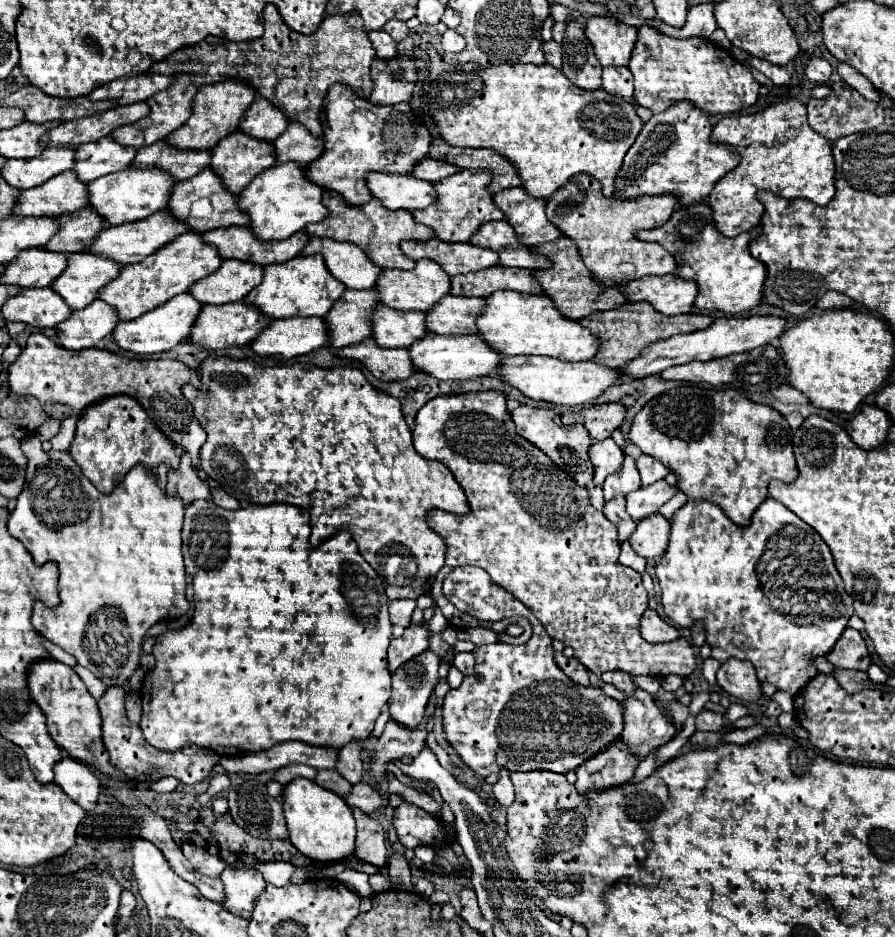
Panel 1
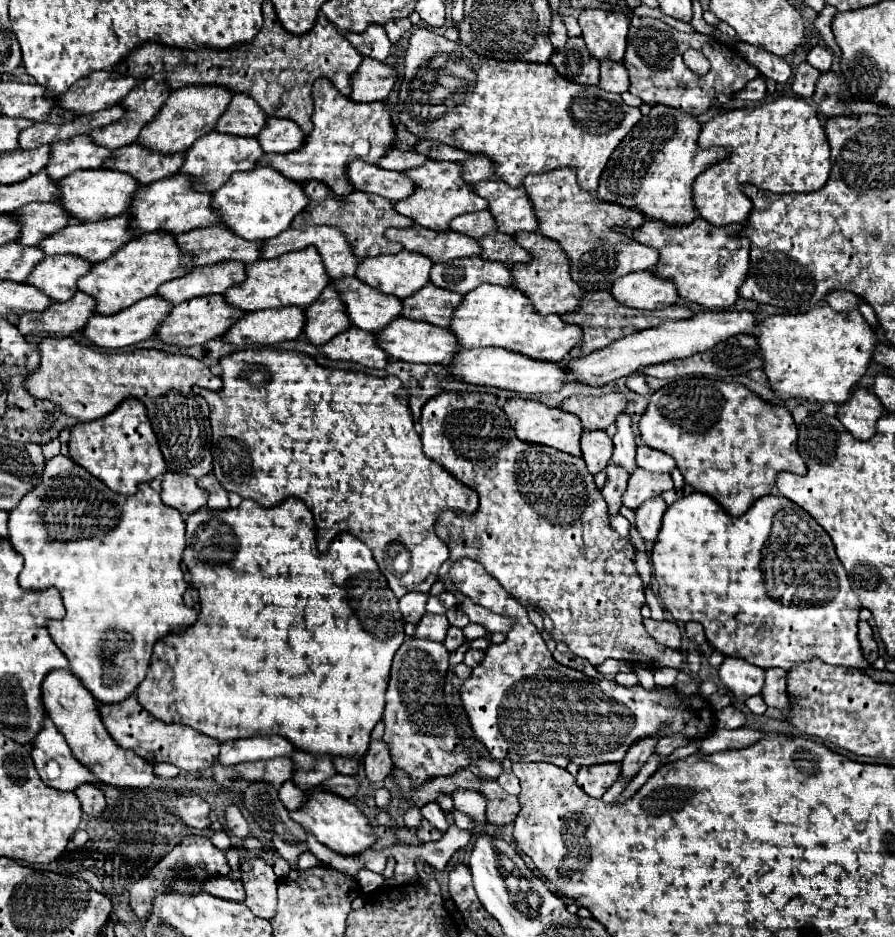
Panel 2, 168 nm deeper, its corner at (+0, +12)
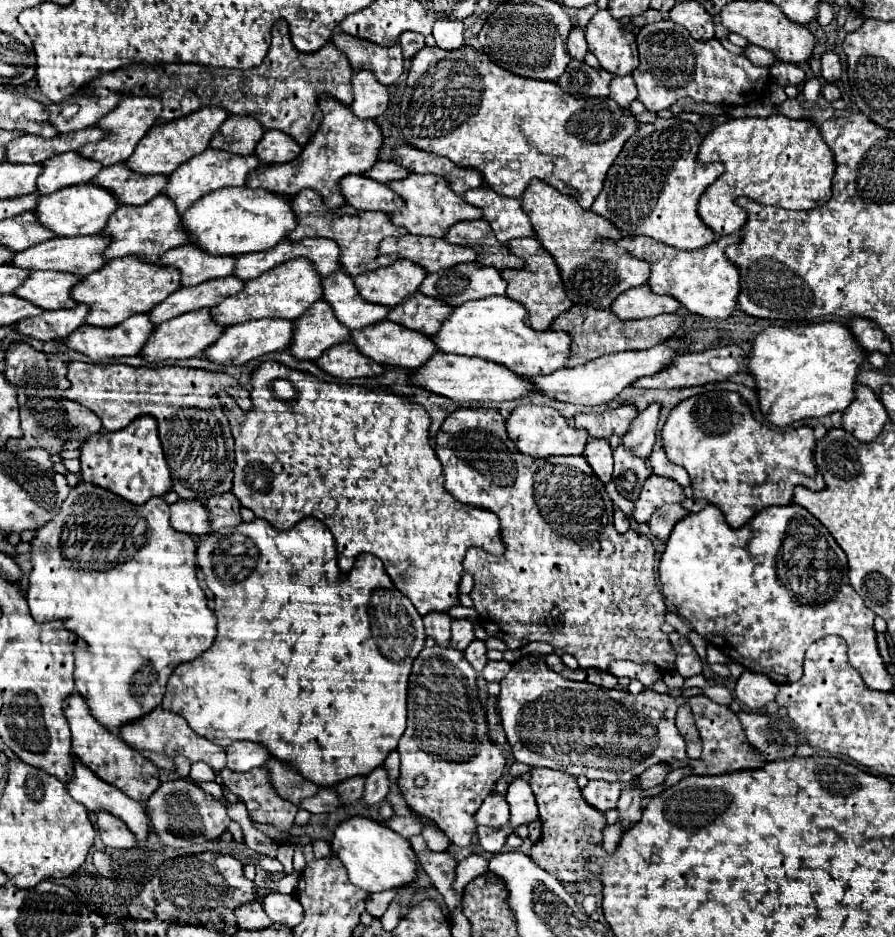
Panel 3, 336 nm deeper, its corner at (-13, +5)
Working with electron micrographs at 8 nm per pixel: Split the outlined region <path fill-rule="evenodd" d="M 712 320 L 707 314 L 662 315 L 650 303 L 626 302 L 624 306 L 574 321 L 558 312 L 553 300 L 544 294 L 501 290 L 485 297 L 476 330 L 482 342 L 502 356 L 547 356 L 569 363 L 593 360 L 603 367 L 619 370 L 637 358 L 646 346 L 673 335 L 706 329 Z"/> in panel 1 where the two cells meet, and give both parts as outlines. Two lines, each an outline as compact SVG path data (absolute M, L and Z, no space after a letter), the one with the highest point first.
M501 290L485 297L485 307L476 319L478 337L502 356L547 356L569 363L591 361L597 354L600 340L582 327L581 322L568 319L554 307L544 294Z
M626 302L624 306L594 313L585 319L579 319L579 322L581 322L582 327L587 327L587 330L600 340L593 361L602 364L603 367L619 370L620 367L626 366L632 359L637 358L646 346L669 339L673 335L706 329L712 324L712 320L713 318L707 314L700 315L697 313L685 313L676 316L662 315L662 313L655 311L650 303Z

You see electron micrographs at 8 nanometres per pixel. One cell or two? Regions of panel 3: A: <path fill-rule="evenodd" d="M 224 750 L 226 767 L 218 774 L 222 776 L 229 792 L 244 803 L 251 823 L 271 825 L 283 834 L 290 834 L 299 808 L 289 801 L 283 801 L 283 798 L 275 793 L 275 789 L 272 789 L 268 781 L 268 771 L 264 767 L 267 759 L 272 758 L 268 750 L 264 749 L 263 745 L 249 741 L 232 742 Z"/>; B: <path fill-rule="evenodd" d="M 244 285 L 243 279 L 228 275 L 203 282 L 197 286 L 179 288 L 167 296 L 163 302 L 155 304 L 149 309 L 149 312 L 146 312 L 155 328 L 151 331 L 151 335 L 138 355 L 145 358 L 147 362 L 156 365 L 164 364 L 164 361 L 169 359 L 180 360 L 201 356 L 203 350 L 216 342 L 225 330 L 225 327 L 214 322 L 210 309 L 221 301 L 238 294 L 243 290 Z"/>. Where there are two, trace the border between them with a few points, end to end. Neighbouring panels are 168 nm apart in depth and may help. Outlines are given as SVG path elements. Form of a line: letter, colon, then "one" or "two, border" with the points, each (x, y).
A: two, border (226, 766), (228, 769), (235, 771), (248, 770), (260, 765), (263, 766)
B: two, border (209, 309), (192, 309), (155, 325)

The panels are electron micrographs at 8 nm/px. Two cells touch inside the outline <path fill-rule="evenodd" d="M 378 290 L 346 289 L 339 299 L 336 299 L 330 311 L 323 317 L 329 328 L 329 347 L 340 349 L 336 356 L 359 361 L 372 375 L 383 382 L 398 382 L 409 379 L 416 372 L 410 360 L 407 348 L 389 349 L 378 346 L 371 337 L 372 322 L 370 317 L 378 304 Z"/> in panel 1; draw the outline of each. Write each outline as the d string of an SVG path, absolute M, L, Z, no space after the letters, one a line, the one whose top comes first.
M346 289L323 317L329 328L329 347L342 349L371 336L370 317L378 304L378 290Z
M371 336L355 345L342 347L335 355L359 361L376 379L383 382L406 380L416 372L407 348L382 348Z

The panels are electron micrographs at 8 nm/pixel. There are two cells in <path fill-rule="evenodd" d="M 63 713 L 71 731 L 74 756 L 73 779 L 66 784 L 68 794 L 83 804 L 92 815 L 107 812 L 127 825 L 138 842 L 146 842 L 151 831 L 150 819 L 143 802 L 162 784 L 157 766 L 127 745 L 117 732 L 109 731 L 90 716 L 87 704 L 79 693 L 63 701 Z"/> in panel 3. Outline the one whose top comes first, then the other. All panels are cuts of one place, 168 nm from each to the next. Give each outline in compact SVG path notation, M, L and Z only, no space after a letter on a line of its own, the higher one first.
M79 693L71 694L66 701L63 701L63 713L71 731L72 755L96 777L139 803L147 801L162 784L162 777L159 778L162 772L157 766L144 758L140 751L128 746L123 739L120 739L117 732L109 731L95 721Z
M74 757L73 779L66 784L66 788L68 794L71 795L76 802L83 804L92 815L102 811L107 812L124 822L124 825L127 825L127 829L131 830L138 842L146 842L151 831L151 825L148 813L146 813L146 807L144 807L143 803L132 800L132 798L129 798L129 796L121 792L121 790L111 787L107 782L103 782L101 778L92 774L91 770L87 769L83 764L80 764L77 757Z

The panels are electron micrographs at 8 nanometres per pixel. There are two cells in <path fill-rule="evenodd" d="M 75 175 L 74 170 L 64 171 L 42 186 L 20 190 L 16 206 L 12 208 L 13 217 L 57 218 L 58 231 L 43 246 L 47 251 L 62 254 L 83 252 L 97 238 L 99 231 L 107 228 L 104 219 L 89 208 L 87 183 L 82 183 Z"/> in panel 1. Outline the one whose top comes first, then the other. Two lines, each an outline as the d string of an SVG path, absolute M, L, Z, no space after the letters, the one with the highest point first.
M74 170L64 171L42 186L20 190L12 216L57 218L89 206L87 183L75 175Z
M89 206L73 213L65 213L57 217L57 222L58 231L43 248L62 254L83 252L97 238L99 231L107 228L104 219Z

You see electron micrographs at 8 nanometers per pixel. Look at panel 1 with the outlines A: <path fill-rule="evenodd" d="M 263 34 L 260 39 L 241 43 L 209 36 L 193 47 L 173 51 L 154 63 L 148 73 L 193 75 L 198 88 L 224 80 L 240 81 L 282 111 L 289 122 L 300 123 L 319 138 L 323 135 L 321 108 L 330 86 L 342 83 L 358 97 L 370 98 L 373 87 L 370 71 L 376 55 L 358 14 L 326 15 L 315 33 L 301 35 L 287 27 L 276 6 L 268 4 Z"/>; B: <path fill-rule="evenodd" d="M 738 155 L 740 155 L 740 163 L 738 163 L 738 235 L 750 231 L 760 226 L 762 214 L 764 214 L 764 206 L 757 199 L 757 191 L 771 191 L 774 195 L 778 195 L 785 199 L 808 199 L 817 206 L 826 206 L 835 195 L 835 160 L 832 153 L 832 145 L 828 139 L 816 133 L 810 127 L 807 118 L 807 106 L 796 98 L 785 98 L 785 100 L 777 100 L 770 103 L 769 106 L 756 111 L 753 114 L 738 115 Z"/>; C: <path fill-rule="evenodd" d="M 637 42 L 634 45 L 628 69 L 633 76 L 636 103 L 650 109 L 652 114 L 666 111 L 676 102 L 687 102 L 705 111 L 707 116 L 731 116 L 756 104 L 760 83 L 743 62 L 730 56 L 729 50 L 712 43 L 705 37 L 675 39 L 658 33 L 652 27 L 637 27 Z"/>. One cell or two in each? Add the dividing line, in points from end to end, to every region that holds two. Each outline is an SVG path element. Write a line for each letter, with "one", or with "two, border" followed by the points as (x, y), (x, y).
A: one
B: one
C: one

